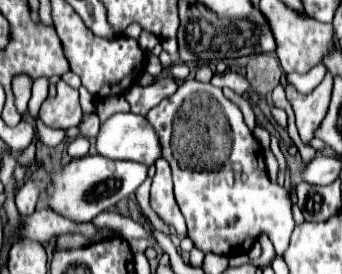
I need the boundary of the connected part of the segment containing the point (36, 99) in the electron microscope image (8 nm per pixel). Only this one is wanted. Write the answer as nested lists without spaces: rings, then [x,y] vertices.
[[[41,77],[33,82],[31,98],[28,103],[29,117],[35,119],[38,115],[42,102],[47,98],[49,79]]]

